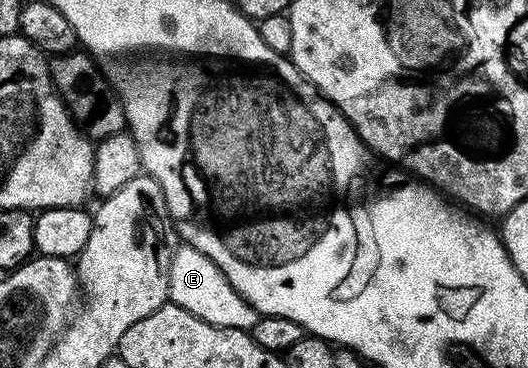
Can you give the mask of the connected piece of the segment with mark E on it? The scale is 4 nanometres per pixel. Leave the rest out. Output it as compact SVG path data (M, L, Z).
M178 244L173 258L168 258L169 301L172 304L191 311L191 315L203 318L207 323L218 325L224 329L243 329L252 331L259 316L257 310L241 298L227 283L223 271L203 255L194 245Z

